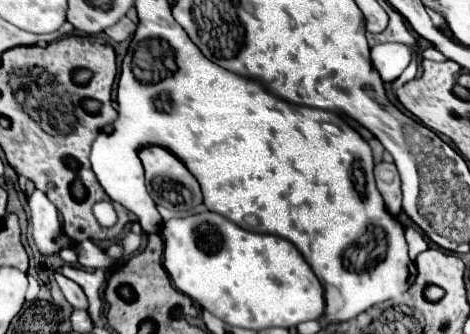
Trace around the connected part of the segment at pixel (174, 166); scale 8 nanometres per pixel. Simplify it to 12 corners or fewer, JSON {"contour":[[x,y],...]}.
{"contour":[[139,151],[157,205],[189,211],[203,203],[197,179],[171,151]]}

